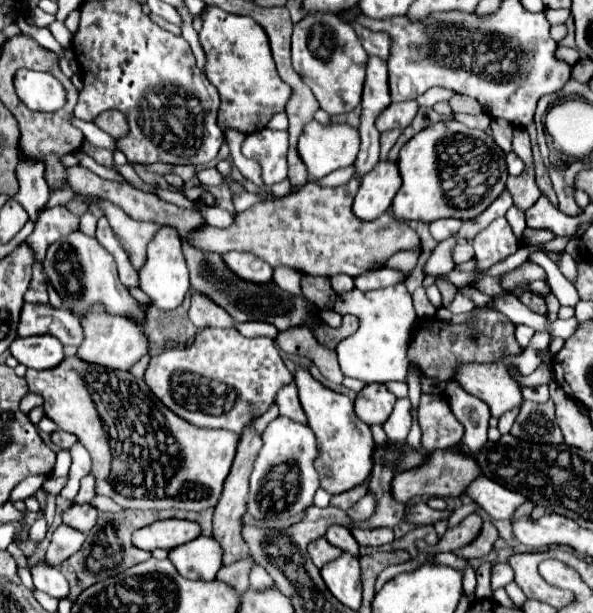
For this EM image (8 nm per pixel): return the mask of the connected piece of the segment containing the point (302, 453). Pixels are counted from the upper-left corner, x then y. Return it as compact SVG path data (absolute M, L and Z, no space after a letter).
M277 416L267 424L263 436L263 448L255 460L251 474L251 490L247 510L257 520L287 520L301 514L313 504L313 494L319 488L319 478L313 468L317 454L317 438L311 426L295 422L285 416Z

